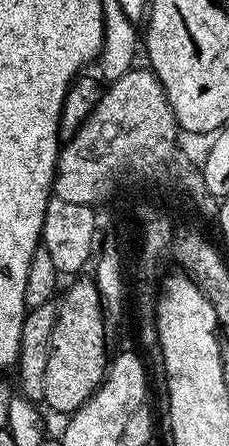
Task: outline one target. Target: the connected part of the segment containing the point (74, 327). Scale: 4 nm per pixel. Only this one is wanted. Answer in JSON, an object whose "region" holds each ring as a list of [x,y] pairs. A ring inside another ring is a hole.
{"region":[[[79,277],[58,300],[59,316],[51,334],[49,365],[45,365],[45,389],[42,402],[48,403],[63,417],[85,405],[85,401],[98,389],[109,366],[107,355],[107,331],[103,328],[105,312],[99,290],[90,278]]]}

